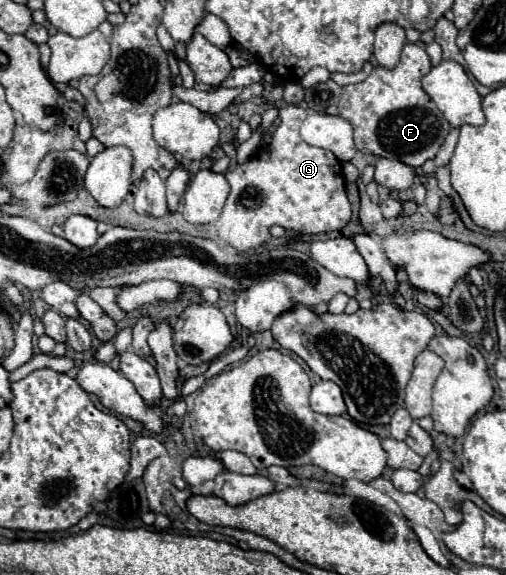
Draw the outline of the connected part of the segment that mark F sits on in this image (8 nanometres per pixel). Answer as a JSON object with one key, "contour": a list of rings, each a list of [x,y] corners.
{"contour":[[[406,43],[396,69],[376,67],[362,83],[344,87],[338,109],[340,109],[340,117],[350,121],[350,125],[354,127],[354,143],[356,143],[358,151],[362,151],[366,155],[396,159],[410,167],[422,167],[428,159],[436,157],[440,145],[444,143],[444,139],[450,131],[450,125],[444,119],[444,115],[438,111],[436,103],[426,95],[426,91],[420,85],[422,77],[430,69],[432,69],[432,65],[430,65],[430,57],[428,57],[426,49],[420,43]]]}

